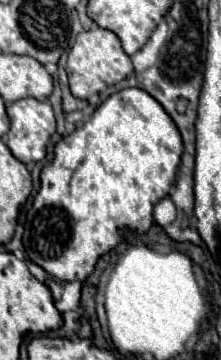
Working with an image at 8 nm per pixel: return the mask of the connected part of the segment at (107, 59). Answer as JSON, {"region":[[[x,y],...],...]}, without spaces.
{"region":[[[92,27],[88,31],[82,31],[76,37],[76,43],[68,51],[68,79],[70,79],[70,91],[74,97],[86,99],[94,93],[100,93],[108,85],[114,85],[122,79],[126,79],[132,73],[132,61],[130,57],[122,51],[120,39],[106,29]]]}

